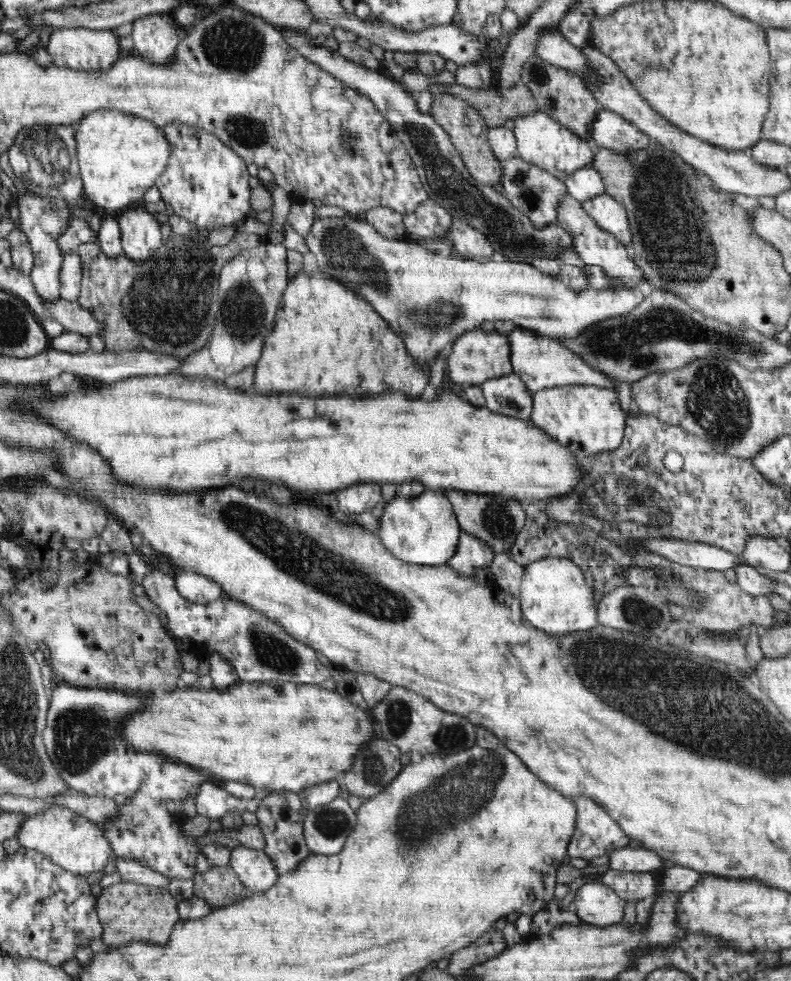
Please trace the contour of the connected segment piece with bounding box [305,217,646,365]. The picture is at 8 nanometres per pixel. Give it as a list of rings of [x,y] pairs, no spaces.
[[[320,217],[315,219],[310,229],[305,242],[316,256],[319,270],[369,302],[390,328],[405,340],[408,354],[417,362],[430,365],[446,343],[478,328],[486,320],[512,320],[516,326],[543,337],[571,339],[597,322],[630,314],[644,300],[646,293],[638,288],[596,290],[589,285],[576,293],[562,279],[554,280],[544,275],[532,263],[508,260],[480,263],[472,259],[443,258],[417,243],[387,239],[360,217]]]

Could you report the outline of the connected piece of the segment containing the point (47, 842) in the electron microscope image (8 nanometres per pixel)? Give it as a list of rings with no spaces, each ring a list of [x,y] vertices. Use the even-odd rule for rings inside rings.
[[[58,805],[28,816],[20,823],[15,837],[25,850],[37,850],[54,864],[80,876],[103,870],[113,856],[110,841],[105,837],[100,823],[92,822],[73,810]]]

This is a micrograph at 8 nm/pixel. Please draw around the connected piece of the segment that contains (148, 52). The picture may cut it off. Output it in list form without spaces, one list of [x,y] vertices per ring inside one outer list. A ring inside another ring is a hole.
[[[148,15],[133,22],[132,39],[142,59],[152,63],[173,61],[180,40],[171,15]]]

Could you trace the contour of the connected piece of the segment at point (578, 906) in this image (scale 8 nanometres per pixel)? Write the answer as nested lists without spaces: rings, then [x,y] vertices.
[[[585,883],[575,892],[573,908],[580,921],[599,928],[621,924],[625,903],[610,887],[600,883]]]

